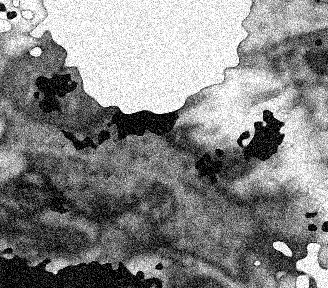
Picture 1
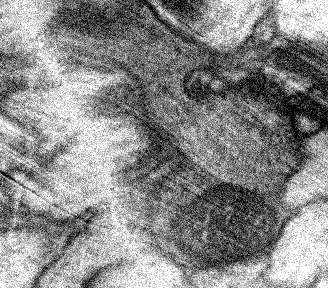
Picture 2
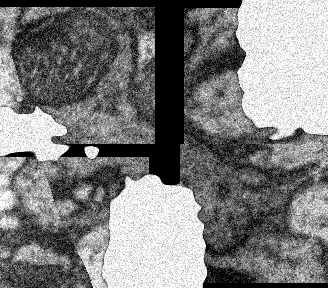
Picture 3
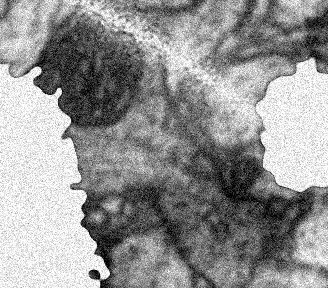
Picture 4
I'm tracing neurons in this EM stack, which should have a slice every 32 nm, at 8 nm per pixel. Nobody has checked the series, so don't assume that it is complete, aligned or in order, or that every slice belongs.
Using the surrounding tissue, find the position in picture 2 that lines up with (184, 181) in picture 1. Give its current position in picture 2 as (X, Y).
(169, 95)

